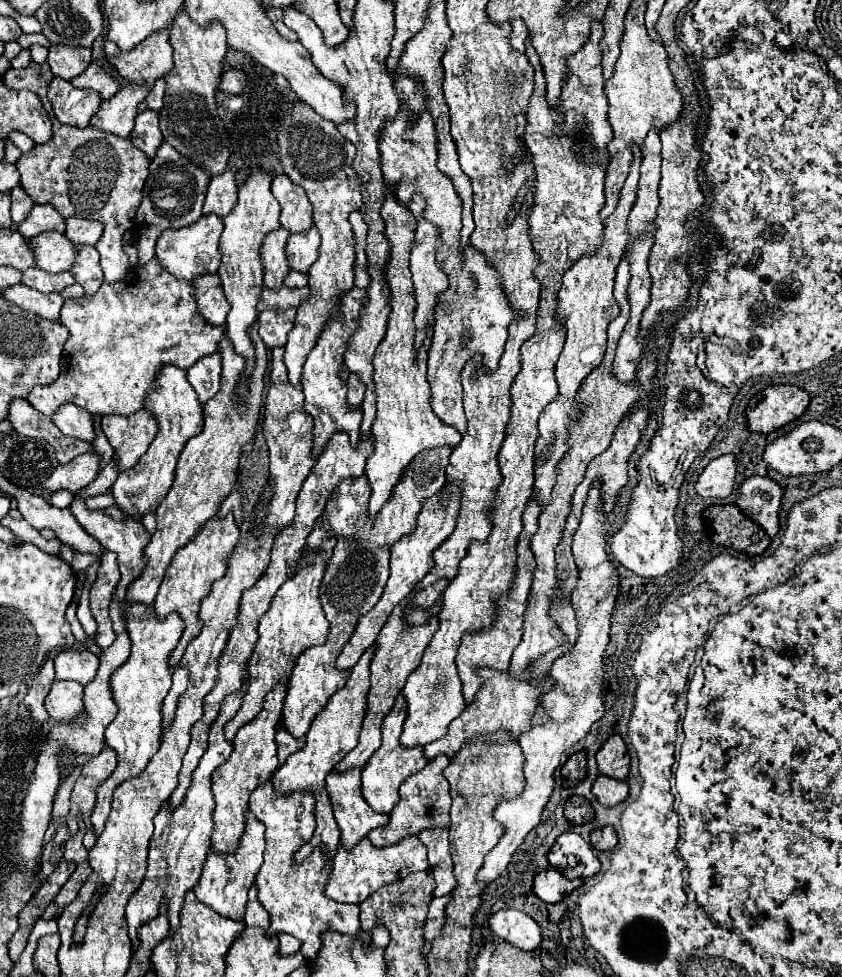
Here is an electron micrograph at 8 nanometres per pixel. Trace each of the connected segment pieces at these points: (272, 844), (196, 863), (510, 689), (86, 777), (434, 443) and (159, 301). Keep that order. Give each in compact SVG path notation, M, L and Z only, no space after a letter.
M271 779L259 785L249 799L251 813L267 827L265 831L265 861L257 873L257 889L259 901L271 917L269 935L289 933L297 937L303 945L301 951L305 957L315 957L319 951L319 933L333 927L345 935L359 935L359 905L337 903L325 895L325 883L331 871L331 857L325 851L313 851L313 855L305 857L303 863L295 863L293 855L297 849L307 843L315 829L313 815L315 799L311 791L299 791L289 795L279 795L271 783Z
M245 675L245 683L241 685L241 691L237 691L237 695L229 695L229 699L225 699L225 703L221 703L221 717L217 717L213 721L213 727L209 731L209 747L207 747L205 755L201 757L197 771L193 771L193 781L185 793L183 803L173 809L167 801L163 805L163 809L155 815L155 833L151 837L147 873L145 873L141 887L131 895L131 899L127 903L127 911L125 911L129 939L131 939L133 947L137 947L137 929L159 913L163 899L169 901L167 913L169 913L169 921L173 927L171 931L175 931L175 927L179 925L179 907L183 907L185 893L191 891L199 881L201 867L203 867L207 851L211 847L211 833L213 833L211 813L213 813L215 801L213 801L213 793L211 793L211 775L219 765L223 765L229 759L229 755L233 751L233 745L231 745L231 741L225 739L223 729L225 729L225 723L229 719L233 719L235 711L239 711L239 707L241 707L241 699L247 689L247 677L249 675Z
M557 647L547 651L541 659L535 661L528 670L525 671L521 679L512 679L509 671L489 671L485 667L485 671L479 671L477 675L481 675L481 679L485 679L485 683L481 685L481 691L477 691L477 699L473 703L469 703L465 707L465 711L453 719L453 723L449 723L449 733L429 745L425 745L425 757L433 759L439 753L445 753L447 757L453 757L465 741L469 741L475 735L487 735L493 733L495 729L507 729L513 733L513 737L517 739L521 731L529 729L529 717L533 717L533 709L538 705L540 696L539 683L545 675L550 671L553 662L561 656L565 647Z
M105 747L97 757L89 759L81 767L81 773L71 791L71 811L67 815L67 827L69 827L71 835L75 835L79 829L77 815L81 815L81 819L87 825L87 833L85 833L85 849L87 851L93 849L95 839L97 839L93 833L93 823L89 819L93 813L93 807L95 807L95 789L113 773L115 767L117 767L117 753L109 747Z
M389 187L389 197L385 197L381 205L381 217L385 221L385 237L391 243L391 255L385 265L385 281L389 287L389 321L387 331L373 353L373 383L375 383L375 403L377 403L377 417L373 421L373 437L375 437L375 453L367 459L365 473L371 481L373 493L369 501L369 517L375 519L377 511L387 503L391 497L393 485L399 481L405 467L411 459L425 449L451 445L455 447L461 441L461 433L453 431L453 427L445 427L433 415L429 407L429 381L427 381L427 351L431 347L433 335L423 341L421 349L415 349L415 321L413 321L413 307L415 301L415 287L409 271L409 251L413 249L413 231L417 229L417 221L413 213L403 207L393 197L393 187Z
M155 259L143 267L135 267L125 279L117 283L103 283L95 295L81 299L67 299L59 319L69 329L69 339L63 349L59 379L47 387L33 387L27 401L43 415L53 415L65 401L75 403L97 415L131 415L143 407L147 391L155 385L155 375L161 365L171 363L187 370L205 355L213 355L226 331L226 326L211 326L197 313L193 287L189 281L175 279Z

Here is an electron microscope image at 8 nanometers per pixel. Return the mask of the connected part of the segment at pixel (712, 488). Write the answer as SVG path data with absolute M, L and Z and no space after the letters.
M721 455L713 459L695 483L695 493L699 497L729 497L735 485L737 463L733 455Z

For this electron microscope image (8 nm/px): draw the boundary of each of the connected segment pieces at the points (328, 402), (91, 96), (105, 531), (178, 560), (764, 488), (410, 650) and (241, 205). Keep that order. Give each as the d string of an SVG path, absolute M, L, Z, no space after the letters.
M357 287L349 289L341 297L341 311L335 317L327 319L327 325L323 327L315 347L309 351L307 361L303 365L303 375L301 375L301 387L305 393L303 405L305 405L305 411L315 421L315 425L313 425L313 455L315 457L319 457L325 451L325 445L335 431L345 431L351 437L353 447L357 447L359 437L361 437L359 427L361 427L363 411L347 407L347 403L345 403L347 383L339 377L339 371L343 365L343 355L347 351L347 341L359 325L359 311L363 305L365 305L365 291L357 289Z
M55 77L49 83L47 97L53 105L55 117L61 123L73 127L87 127L89 119L101 105L101 97L97 95L97 91L71 87L71 83L61 77Z
M75 499L71 503L71 513L77 517L77 521L81 523L81 527L93 535L107 551L113 551L117 553L117 561L119 561L119 571L121 571L121 581L117 585L117 599L119 601L125 601L125 591L129 587L129 583L135 579L135 575L141 575L143 567L145 567L145 553L143 549L147 547L149 539L151 539L151 533L145 531L145 525L139 521L139 519L127 519L127 521L113 521L109 515L105 515L103 511L89 511L83 503L83 499Z
M215 515L207 523L203 523L201 531L185 547L181 547L181 551L177 551L177 555L173 557L173 561L165 573L165 579L161 581L159 593L155 597L155 611L157 611L159 619L165 619L171 611L177 611L181 615L181 619L185 621L183 637L181 637L181 641L179 641L179 645L173 651L171 661L169 661L171 667L175 663L179 663L189 641L199 635L199 631L201 631L199 603L209 593L211 583L225 575L225 567L227 567L225 559L231 555L231 551L239 543L239 537L241 537L241 533L239 533L239 527L235 525L233 515L225 515L225 517Z
M749 477L739 485L739 495L735 505L751 521L759 523L769 537L775 537L779 531L779 507L781 507L783 489L767 477Z
M441 579L439 583L433 583L427 589L413 591L409 597L403 599L401 607L395 607L393 615L389 615L389 623L385 623L385 627L381 629L381 633L377 637L377 649L375 649L375 655L371 659L371 689L369 689L369 695L367 695L367 715L363 719L359 745L341 759L341 763L335 767L337 771L347 771L347 769L365 765L367 759L379 749L379 745L381 745L381 723L387 717L387 713L391 711L395 697L401 693L409 673L415 671L415 667L419 665L423 651L427 649L431 637L439 629L439 617L437 615L433 615L433 619L429 619L429 623L425 623L421 627L405 627L405 623L401 623L401 615L405 615L405 607L409 603L413 603L417 607L425 607L425 611L429 607L433 607L437 603L437 599L441 597L441 593L445 591L447 583L449 583L447 579Z
M249 169L245 183L239 187L239 201L233 207L233 211L223 217L225 229L219 239L219 251L221 251L221 263L217 269L217 275L221 279L223 291L227 301L231 303L231 311L227 315L227 337L231 339L235 351L247 359L247 371L253 371L255 361L255 349L247 335L249 323L257 319L257 301L263 287L263 269L261 269L261 243L263 237L269 231L275 231L281 227L279 223L279 203L271 193L271 175L263 169Z

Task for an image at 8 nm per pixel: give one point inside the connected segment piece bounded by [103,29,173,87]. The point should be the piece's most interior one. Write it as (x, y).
(152, 58)

